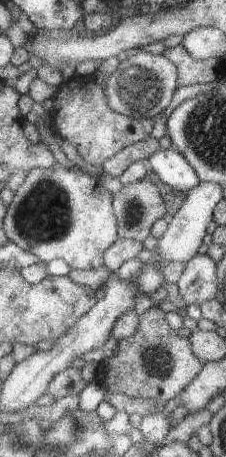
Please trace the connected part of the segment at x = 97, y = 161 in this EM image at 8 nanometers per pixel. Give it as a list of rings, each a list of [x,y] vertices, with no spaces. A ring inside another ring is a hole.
[[[71,76],[58,85],[52,96],[50,116],[57,137],[67,140],[89,164],[99,166],[124,146],[149,137],[154,120],[133,120],[113,112],[106,103],[104,90],[92,76]]]

